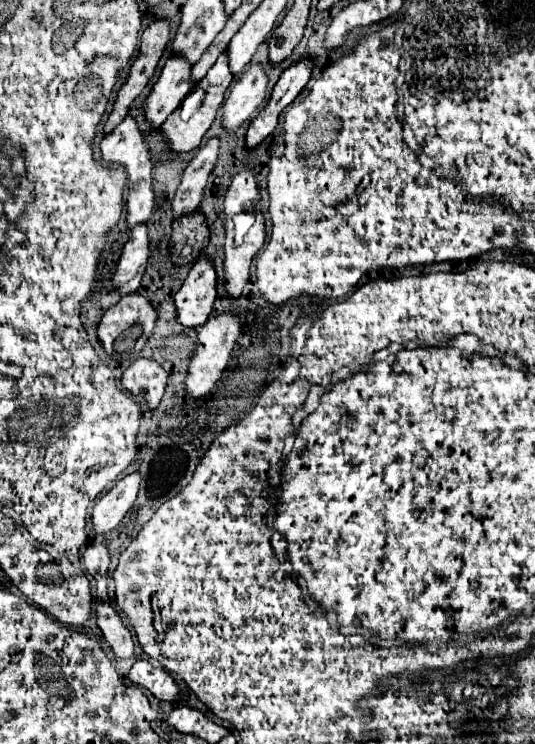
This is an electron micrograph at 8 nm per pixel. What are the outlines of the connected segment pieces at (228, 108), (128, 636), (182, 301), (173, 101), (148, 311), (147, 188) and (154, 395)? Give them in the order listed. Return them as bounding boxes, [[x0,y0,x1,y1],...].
[[222,63,268,133],[96,595,134,657],[174,253,218,327],[146,57,194,127],[98,293,160,355],[100,115,154,227],[122,359,168,407]]

